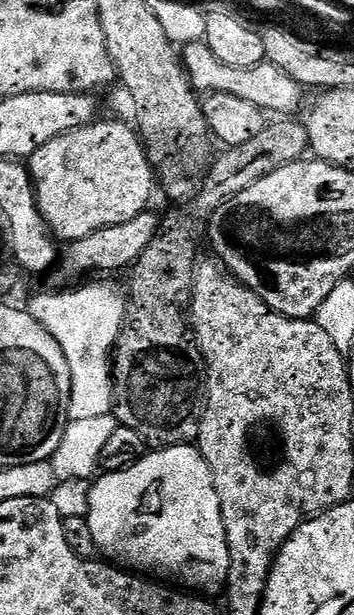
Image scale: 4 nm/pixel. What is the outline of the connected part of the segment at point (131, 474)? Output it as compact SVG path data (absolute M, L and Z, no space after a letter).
M188 444L186 446L169 446L156 449L154 452L147 453L137 464L133 464L121 472L107 472L102 476L96 477L91 487L91 503L89 504L86 519L93 530L98 553L104 559L110 560L114 565L140 576L150 576L152 579L162 580L164 583L174 584L176 587L186 588L191 592L202 592L207 596L215 596L211 594L217 593L218 590L220 593L226 587L227 577L229 576L229 544L227 543L227 529L223 523L221 500L209 464L194 445Z

